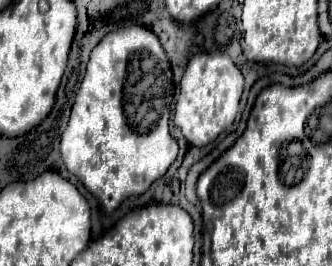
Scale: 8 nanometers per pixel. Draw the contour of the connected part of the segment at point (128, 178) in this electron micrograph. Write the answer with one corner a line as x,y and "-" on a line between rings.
126,26
126,28
118,28
110,34
106,34
98,44
96,48
92,50
90,54
90,60
88,60
88,66
86,66
86,74
84,74
84,80
80,84
80,90
76,94
76,102
72,106
72,114
70,114
70,120
68,120
68,126
62,134
62,140
60,140
60,154
62,154
62,160
68,168
70,174
78,176
82,180
82,184
102,202
104,210
106,212
112,212
118,208
118,204
126,198
126,196
136,196
136,194
144,194
150,184
154,180
158,180
160,176
166,174
166,170
172,166
172,162
176,160
178,156
178,142
176,138
170,134
170,126
168,126
168,120
170,120
170,114
172,114
172,70
170,70
170,64
168,64
168,58
160,46
160,40
156,38
154,32
150,32
148,28
144,26

